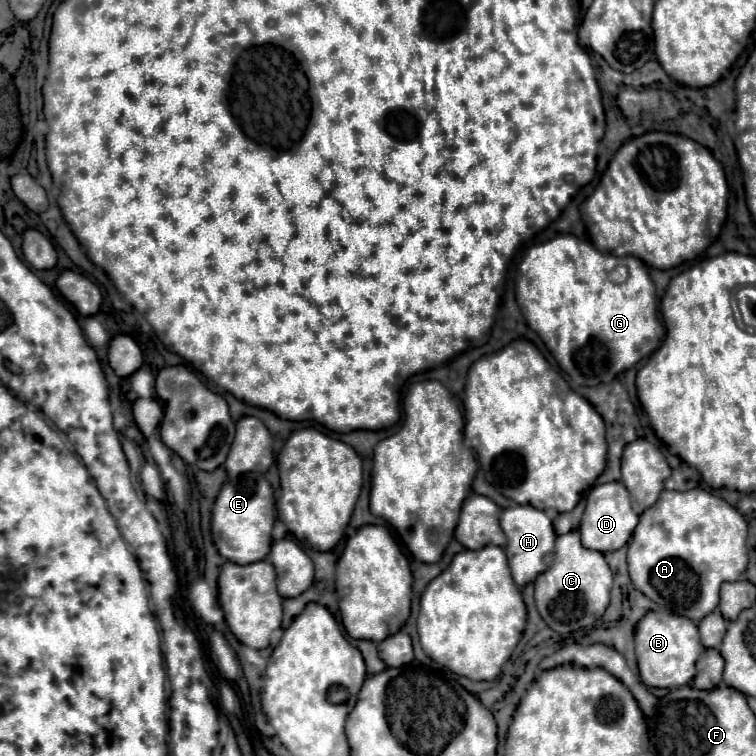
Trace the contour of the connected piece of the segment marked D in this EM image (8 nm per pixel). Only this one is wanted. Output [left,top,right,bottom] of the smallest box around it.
[580,481,638,553]

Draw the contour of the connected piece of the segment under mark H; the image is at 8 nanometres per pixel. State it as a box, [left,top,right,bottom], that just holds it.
[500,505,556,587]

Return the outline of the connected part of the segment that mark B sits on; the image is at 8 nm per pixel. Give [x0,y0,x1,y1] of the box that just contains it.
[636,611,704,687]

